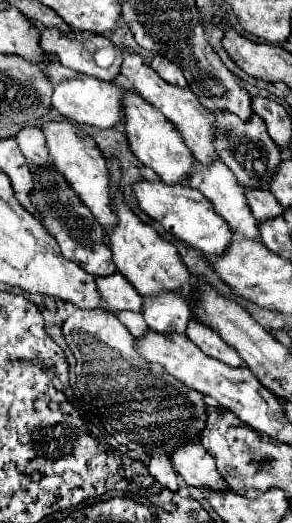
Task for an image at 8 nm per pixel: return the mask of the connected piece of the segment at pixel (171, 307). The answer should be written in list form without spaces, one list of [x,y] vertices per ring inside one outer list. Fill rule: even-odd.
[[[175,292],[159,294],[157,298],[143,298],[145,302],[145,322],[153,332],[161,334],[185,334],[187,322],[191,318],[191,308],[187,302],[183,302],[181,296]]]

